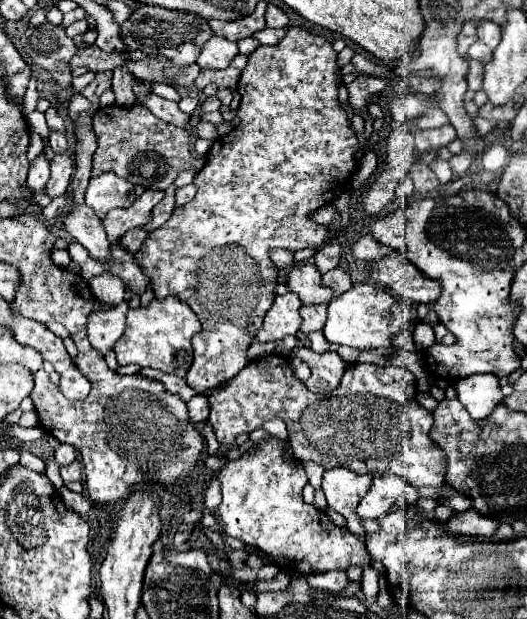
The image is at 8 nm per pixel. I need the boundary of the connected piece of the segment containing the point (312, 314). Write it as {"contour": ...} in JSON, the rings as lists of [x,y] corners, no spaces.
{"contour":[[[320,303],[320,305],[310,305],[310,307],[302,307],[300,311],[300,317],[302,317],[302,327],[300,331],[302,333],[312,333],[312,331],[320,331],[322,325],[326,323],[326,309],[328,309],[328,303]]]}

